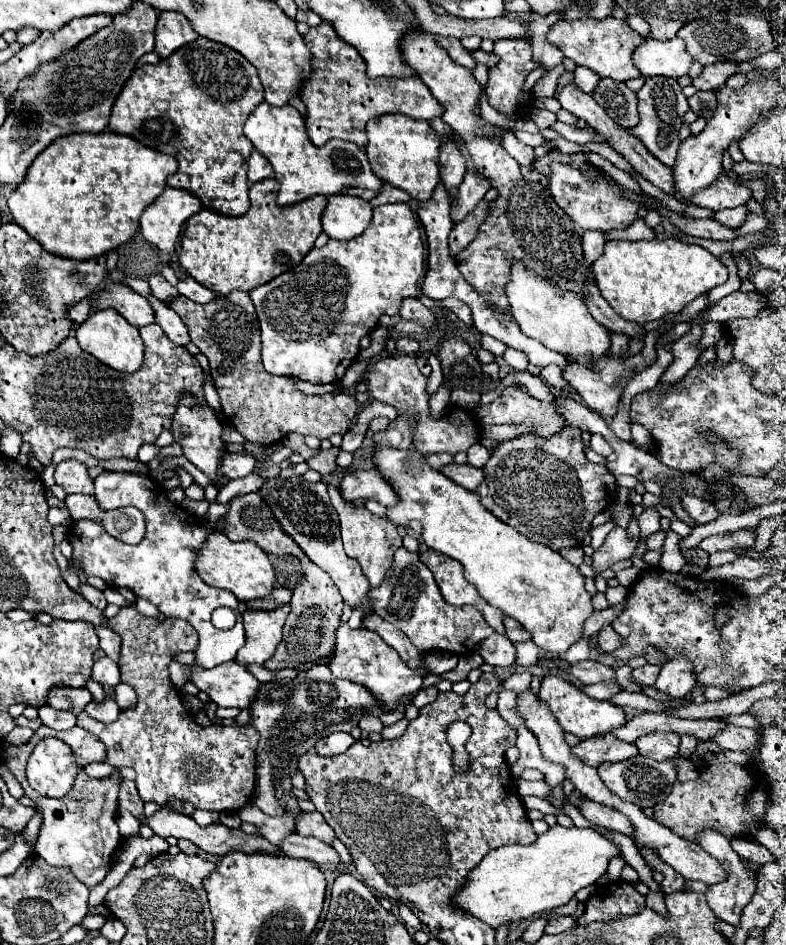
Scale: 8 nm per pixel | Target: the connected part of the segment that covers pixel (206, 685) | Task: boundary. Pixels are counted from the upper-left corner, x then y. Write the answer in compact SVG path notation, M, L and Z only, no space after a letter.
M228 661L212 669L204 669L192 663L188 665L188 669L188 679L218 707L250 707L260 685L258 679L236 661Z

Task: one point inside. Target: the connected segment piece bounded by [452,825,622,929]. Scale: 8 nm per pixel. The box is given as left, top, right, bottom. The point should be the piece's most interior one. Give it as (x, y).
(515, 881)

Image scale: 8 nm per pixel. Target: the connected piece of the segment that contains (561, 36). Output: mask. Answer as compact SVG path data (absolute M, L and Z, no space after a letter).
M576 19L576 21L558 21L550 33L548 41L562 49L562 53L572 59L576 65L588 67L600 77L612 77L614 81L628 81L642 77L642 73L632 63L632 53L644 43L644 37L632 31L622 19Z

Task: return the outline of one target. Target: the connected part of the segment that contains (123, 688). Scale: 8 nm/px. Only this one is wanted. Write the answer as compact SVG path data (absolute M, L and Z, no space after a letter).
M124 683L118 684L115 688L115 701L121 710L134 707L137 702L137 695L134 689Z

